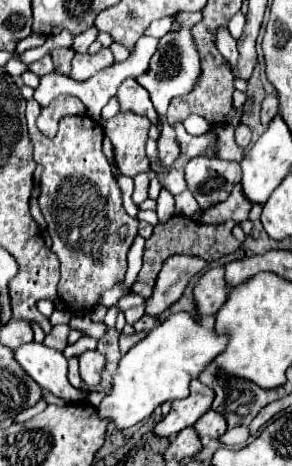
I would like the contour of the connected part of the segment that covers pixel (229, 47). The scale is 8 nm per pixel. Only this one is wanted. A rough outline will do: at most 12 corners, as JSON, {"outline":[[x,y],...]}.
{"outline":[[218,26],[216,48],[236,72],[236,40]]}

